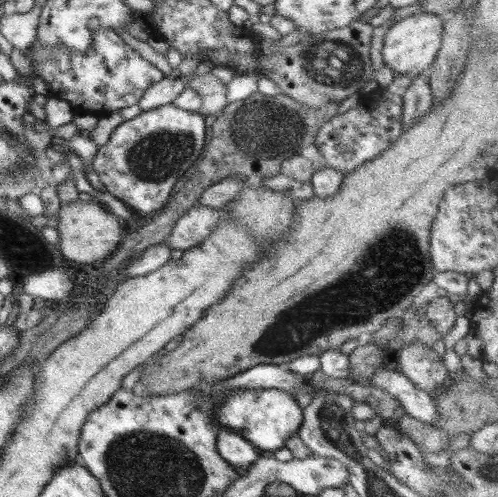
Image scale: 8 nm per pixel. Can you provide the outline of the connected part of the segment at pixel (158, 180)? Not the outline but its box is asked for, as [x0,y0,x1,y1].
[92,103,206,216]

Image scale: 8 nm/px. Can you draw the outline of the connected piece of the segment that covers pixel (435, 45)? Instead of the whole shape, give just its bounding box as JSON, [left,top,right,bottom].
[381,12,444,77]

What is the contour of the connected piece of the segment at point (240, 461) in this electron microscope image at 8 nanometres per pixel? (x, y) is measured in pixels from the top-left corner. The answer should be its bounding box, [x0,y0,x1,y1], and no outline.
[216,427,259,470]

